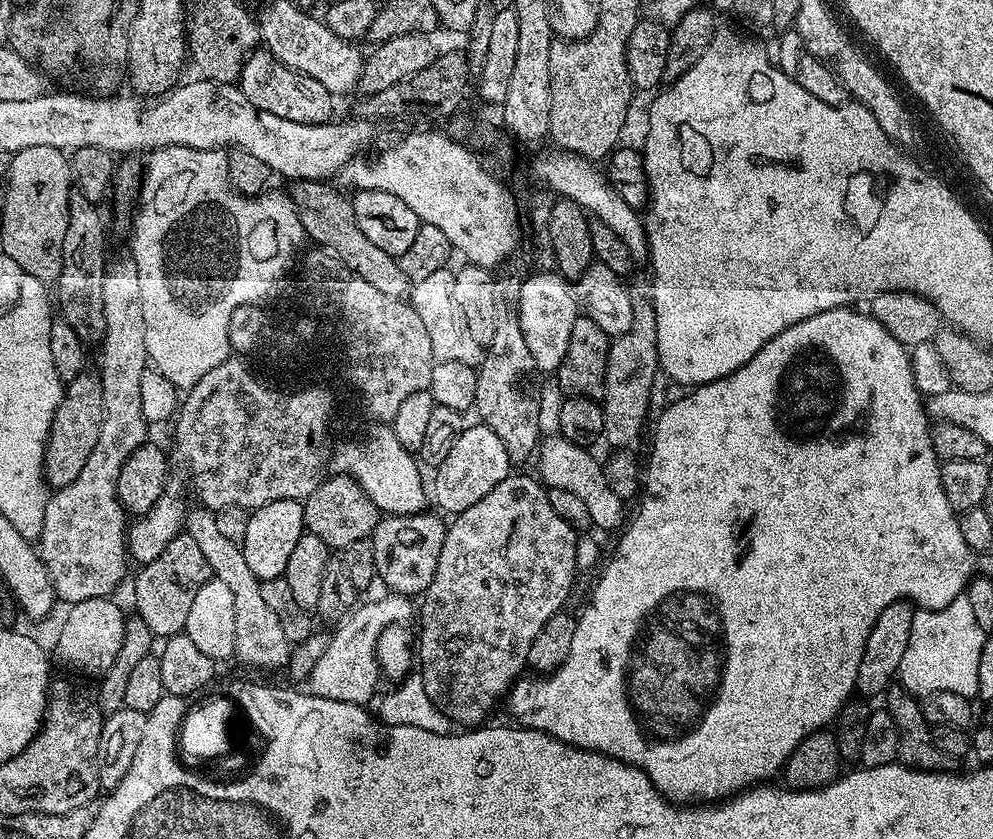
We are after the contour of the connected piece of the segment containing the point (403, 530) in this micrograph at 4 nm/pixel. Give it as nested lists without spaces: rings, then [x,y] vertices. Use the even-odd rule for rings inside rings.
[[[431,511],[415,512],[409,516],[385,515],[370,537],[374,546],[374,566],[379,583],[384,583],[389,593],[398,596],[416,598],[423,594],[434,582],[434,570],[438,570],[438,554],[442,554],[442,542],[446,538],[448,529],[445,521],[440,521],[439,515],[431,516]]]

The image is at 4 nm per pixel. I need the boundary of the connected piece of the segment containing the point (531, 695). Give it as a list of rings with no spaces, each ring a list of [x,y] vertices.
[[[847,307],[847,308],[831,308],[831,309],[830,309],[830,310],[826,310],[826,311],[825,311],[825,312],[823,312],[823,313],[822,313],[822,314],[814,314],[814,318],[813,318],[813,319],[812,319],[812,320],[811,320],[811,321],[810,321],[810,328],[812,328],[812,332],[813,332],[813,336],[812,336],[812,340],[800,340],[800,331],[802,331],[802,328],[801,328],[801,325],[799,325],[799,324],[795,324],[795,325],[794,325],[794,326],[790,326],[790,327],[789,327],[789,328],[787,328],[787,329],[786,329],[786,330],[782,330],[782,334],[778,334],[778,335],[777,335],[777,336],[775,336],[775,337],[774,337],[774,338],[770,338],[770,342],[766,342],[766,346],[762,346],[762,350],[758,350],[758,354],[754,354],[754,358],[750,358],[750,362],[749,362],[749,363],[748,363],[748,364],[744,364],[744,365],[742,365],[742,366],[741,366],[741,367],[740,367],[740,368],[739,368],[739,369],[738,369],[738,370],[734,370],[734,371],[733,371],[733,372],[731,372],[731,373],[729,373],[729,375],[728,375],[728,376],[723,376],[723,378],[722,378],[722,379],[720,379],[720,380],[714,380],[714,381],[712,381],[712,382],[710,382],[710,383],[709,383],[709,384],[698,384],[698,385],[695,385],[695,387],[693,387],[693,388],[692,388],[692,389],[691,389],[691,391],[689,391],[689,392],[692,392],[692,393],[690,393],[690,394],[689,394],[689,396],[684,396],[684,397],[682,397],[682,398],[681,398],[681,400],[676,400],[676,401],[674,401],[674,402],[673,402],[673,404],[672,404],[672,405],[670,405],[670,406],[669,406],[669,408],[668,408],[668,409],[666,409],[666,410],[665,410],[665,412],[664,412],[664,413],[662,413],[662,414],[661,414],[661,416],[660,416],[660,417],[658,417],[658,418],[657,418],[657,420],[656,420],[656,433],[654,433],[654,434],[653,434],[653,436],[652,436],[652,453],[650,453],[650,454],[649,454],[649,456],[648,456],[648,460],[647,460],[647,456],[646,456],[646,471],[645,471],[645,472],[644,472],[644,473],[643,473],[643,476],[642,476],[642,495],[641,495],[641,496],[640,496],[640,497],[639,497],[639,500],[640,500],[640,499],[641,499],[641,500],[640,500],[640,513],[638,513],[638,514],[637,514],[637,516],[636,516],[636,517],[634,517],[634,518],[633,518],[633,520],[632,520],[632,525],[630,525],[630,526],[629,526],[629,528],[628,528],[628,529],[626,529],[626,528],[627,528],[627,527],[625,527],[625,528],[624,528],[624,529],[623,529],[623,531],[621,531],[621,532],[620,532],[620,533],[619,533],[619,535],[620,535],[620,534],[621,534],[621,536],[620,536],[620,541],[618,541],[618,542],[617,542],[617,544],[616,544],[616,553],[614,553],[614,554],[613,554],[613,556],[612,556],[612,557],[610,557],[610,558],[609,558],[609,560],[608,560],[608,565],[606,565],[606,566],[605,566],[605,568],[604,568],[604,573],[602,573],[602,574],[601,574],[601,576],[600,576],[600,577],[598,577],[598,578],[597,578],[597,580],[596,580],[596,585],[594,585],[594,586],[593,586],[593,588],[592,588],[592,597],[590,597],[590,598],[589,598],[589,600],[588,600],[588,605],[586,605],[586,606],[585,606],[585,608],[584,608],[584,613],[582,613],[582,614],[581,614],[581,613],[579,613],[579,616],[578,616],[578,619],[577,619],[577,621],[576,621],[576,629],[575,629],[575,630],[574,630],[574,642],[570,642],[570,654],[569,654],[569,655],[568,655],[568,657],[567,657],[567,658],[566,658],[566,662],[565,662],[565,663],[564,663],[564,664],[563,664],[563,666],[561,666],[561,668],[558,668],[558,669],[555,669],[555,671],[553,671],[553,672],[552,672],[552,673],[551,673],[551,675],[549,675],[549,676],[548,676],[548,677],[547,677],[547,678],[536,678],[536,679],[540,679],[540,680],[527,680],[527,678],[524,678],[524,679],[521,679],[521,680],[520,680],[520,681],[519,681],[519,682],[516,682],[516,683],[513,683],[513,685],[512,685],[512,687],[511,687],[511,689],[510,689],[510,691],[509,691],[509,693],[508,693],[508,695],[507,695],[507,697],[506,697],[506,705],[507,705],[507,704],[508,704],[508,708],[509,708],[509,710],[510,710],[510,711],[512,711],[512,712],[513,712],[513,714],[514,714],[514,715],[516,715],[516,716],[524,716],[524,720],[522,720],[522,724],[523,724],[523,727],[525,727],[525,728],[538,728],[538,729],[540,729],[540,731],[541,731],[541,732],[547,732],[547,733],[548,733],[548,735],[550,735],[550,736],[553,736],[553,737],[554,737],[554,738],[558,738],[558,739],[559,739],[559,740],[561,740],[561,741],[562,741],[562,743],[564,743],[564,744],[573,744],[573,745],[574,745],[574,747],[576,747],[576,748],[586,748],[586,749],[588,749],[588,751],[590,751],[590,752],[600,752],[600,753],[602,753],[602,755],[604,755],[604,756],[613,756],[613,758],[614,758],[614,759],[616,759],[616,760],[621,760],[621,762],[623,762],[623,763],[624,763],[624,764],[633,764],[633,766],[635,766],[635,768],[640,768],[640,769],[642,769],[642,770],[643,770],[643,771],[644,771],[644,773],[646,773],[646,774],[647,774],[647,775],[648,775],[648,777],[649,777],[649,778],[650,778],[650,782],[651,782],[651,783],[652,783],[652,784],[653,784],[653,785],[654,785],[654,787],[656,787],[656,788],[657,788],[657,789],[658,789],[658,790],[659,790],[659,791],[660,791],[660,792],[663,792],[663,793],[664,793],[664,795],[665,795],[665,796],[667,796],[667,797],[669,797],[669,798],[671,798],[671,799],[672,799],[672,800],[673,800],[673,801],[676,801],[676,802],[720,802],[720,801],[723,801],[723,800],[724,800],[724,799],[725,799],[725,798],[728,798],[728,797],[731,797],[731,796],[732,796],[732,795],[733,795],[733,794],[735,794],[735,793],[738,793],[738,792],[742,792],[742,791],[745,791],[745,790],[747,790],[747,789],[749,789],[749,788],[751,788],[751,787],[753,787],[753,786],[756,786],[756,785],[759,785],[759,784],[760,784],[760,783],[761,783],[761,782],[764,782],[764,781],[767,781],[767,780],[764,780],[764,779],[766,779],[766,778],[767,778],[767,776],[772,776],[772,775],[774,775],[774,774],[775,774],[775,772],[776,772],[776,775],[777,775],[777,773],[779,773],[779,772],[780,772],[780,771],[781,771],[781,769],[783,769],[783,766],[784,766],[784,762],[785,762],[785,760],[787,760],[787,759],[788,759],[788,755],[789,755],[789,754],[790,754],[790,753],[791,753],[791,752],[792,752],[792,751],[794,751],[794,749],[795,749],[795,748],[797,748],[797,747],[798,747],[798,745],[799,745],[799,744],[801,744],[801,743],[802,743],[802,741],[803,741],[803,740],[804,740],[804,739],[806,739],[806,737],[807,737],[807,736],[808,736],[808,735],[809,735],[809,734],[811,734],[811,733],[812,733],[812,732],[818,732],[818,731],[821,731],[821,730],[824,730],[824,729],[827,729],[827,728],[828,728],[828,727],[829,727],[829,725],[831,725],[831,724],[832,724],[832,723],[833,723],[833,721],[835,721],[835,719],[836,719],[836,717],[837,717],[837,716],[839,716],[839,715],[840,715],[840,710],[841,710],[841,708],[843,708],[843,707],[844,707],[844,705],[845,705],[845,704],[847,704],[847,703],[849,703],[849,700],[850,700],[850,697],[851,697],[851,696],[848,696],[848,695],[850,695],[850,694],[851,694],[851,695],[853,695],[853,693],[855,693],[855,692],[856,692],[856,679],[857,679],[857,678],[858,678],[858,662],[862,662],[862,650],[866,650],[866,638],[870,638],[870,630],[871,630],[871,629],[872,629],[872,627],[873,627],[873,626],[874,626],[874,622],[878,622],[878,614],[882,614],[882,610],[886,610],[886,606],[890,606],[890,602],[898,602],[898,601],[899,601],[899,600],[907,600],[907,601],[909,601],[909,602],[911,602],[911,603],[912,603],[912,604],[913,604],[913,605],[916,605],[916,606],[919,606],[919,607],[920,607],[920,608],[921,608],[921,609],[926,609],[926,608],[941,608],[941,607],[942,607],[942,606],[950,606],[950,602],[954,602],[954,598],[958,598],[958,597],[959,597],[959,596],[962,596],[962,595],[965,595],[965,592],[966,592],[966,589],[967,589],[967,587],[968,587],[968,581],[969,581],[969,580],[971,580],[971,579],[972,579],[972,577],[973,577],[973,575],[974,575],[974,573],[975,573],[975,572],[976,572],[976,571],[977,571],[977,568],[976,568],[976,560],[977,560],[977,557],[976,557],[976,556],[975,556],[975,555],[974,555],[974,553],[973,553],[973,550],[972,550],[972,548],[971,548],[971,547],[970,547],[970,546],[966,546],[966,538],[962,538],[962,530],[961,530],[961,529],[960,529],[960,521],[959,521],[959,519],[958,519],[958,513],[957,513],[957,511],[956,511],[956,509],[954,509],[954,508],[952,508],[952,507],[951,507],[951,506],[950,506],[950,502],[949,502],[949,501],[948,501],[948,499],[947,499],[947,498],[946,498],[946,494],[945,494],[945,493],[944,493],[944,491],[943,491],[943,490],[942,490],[942,482],[941,482],[941,481],[940,481],[940,465],[941,465],[941,461],[940,461],[940,460],[939,460],[939,459],[937,459],[937,460],[924,460],[924,440],[929,440],[929,439],[931,439],[931,433],[930,433],[930,417],[929,417],[929,415],[928,415],[928,413],[927,413],[927,411],[926,411],[926,404],[925,404],[925,401],[924,401],[924,400],[923,400],[923,399],[922,399],[922,393],[920,393],[920,392],[919,392],[919,391],[918,391],[918,389],[917,389],[917,388],[916,388],[916,383],[915,383],[915,382],[914,382],[914,374],[913,374],[913,373],[912,373],[912,361],[911,361],[911,359],[910,359],[910,352],[909,352],[909,349],[907,349],[907,348],[905,348],[905,347],[904,347],[904,345],[903,345],[903,344],[899,344],[899,343],[898,343],[898,341],[897,341],[897,340],[895,340],[895,339],[894,339],[894,338],[893,338],[893,336],[891,336],[891,335],[890,335],[890,333],[888,333],[888,332],[887,332],[887,330],[885,330],[885,328],[884,328],[884,327],[882,327],[882,326],[881,326],[881,325],[880,325],[880,323],[878,323],[878,321],[876,321],[876,320],[875,320],[875,319],[874,319],[874,317],[873,317],[873,316],[872,316],[872,315],[871,315],[871,314],[869,314],[869,313],[868,313],[868,312],[867,312],[867,311],[864,311],[864,312],[852,312],[852,311],[856,311],[856,310],[853,310],[853,309],[852,309],[852,308],[851,308],[851,307]]]

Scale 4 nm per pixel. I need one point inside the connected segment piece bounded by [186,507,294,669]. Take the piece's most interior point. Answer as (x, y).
(260, 641)

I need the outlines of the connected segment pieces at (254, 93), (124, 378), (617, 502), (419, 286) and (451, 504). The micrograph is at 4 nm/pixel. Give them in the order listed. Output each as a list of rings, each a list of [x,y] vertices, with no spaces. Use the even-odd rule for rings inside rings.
[[[257,50],[249,56],[248,61],[242,66],[238,87],[258,110],[278,114],[278,118],[290,118],[290,122],[303,124],[327,124],[333,119],[333,93],[328,92],[326,86],[322,86],[322,82],[290,70],[266,50]]]
[[[124,258],[124,261],[122,261],[121,264],[109,263],[107,265],[104,273],[104,281],[102,282],[102,302],[104,303],[104,313],[106,314],[106,330],[104,331],[102,347],[99,349],[99,351],[101,350],[101,368],[98,369],[98,375],[104,390],[104,397],[106,398],[106,414],[104,415],[104,421],[102,422],[102,434],[98,434],[98,446],[94,446],[94,454],[90,454],[90,458],[86,458],[86,466],[82,466],[82,471],[78,473],[78,478],[74,478],[74,482],[70,482],[66,487],[59,488],[49,495],[48,505],[44,511],[44,521],[42,522],[42,534],[40,535],[38,541],[40,559],[43,560],[46,570],[50,574],[50,578],[52,579],[52,588],[56,591],[57,597],[59,597],[61,601],[65,600],[65,605],[68,606],[78,602],[85,602],[87,599],[102,599],[104,597],[111,597],[113,595],[112,591],[114,591],[115,588],[123,582],[124,575],[128,572],[128,564],[130,565],[130,520],[127,520],[127,518],[124,517],[126,508],[118,495],[116,483],[118,482],[118,476],[126,460],[140,448],[141,444],[145,443],[145,441],[149,439],[148,429],[150,429],[150,424],[144,419],[141,393],[142,372],[144,368],[149,367],[150,364],[148,351],[146,350],[144,295],[138,286],[138,270],[136,269],[135,264],[132,263],[131,259]]]
[[[554,434],[539,445],[538,460],[540,456],[540,476],[545,480],[548,488],[561,488],[570,490],[570,494],[578,494],[582,502],[590,510],[590,518],[595,527],[616,528],[621,527],[620,519],[624,516],[625,501],[614,494],[614,490],[608,481],[608,475],[604,472],[603,463],[595,460],[584,444],[576,444],[573,440],[566,439],[561,434]],[[620,524],[620,525],[619,525]]]
[[[451,267],[434,270],[434,274],[429,274],[427,278],[417,280],[411,285],[410,303],[418,318],[422,318],[422,326],[426,326],[430,350],[436,360],[466,362],[476,366],[482,359],[482,346],[474,342],[474,334],[470,334],[470,326],[466,326],[466,314],[462,314],[462,306],[458,306],[458,298],[454,298],[453,279],[454,272]]]
[[[483,422],[475,423],[469,423],[458,434],[454,446],[450,446],[450,454],[446,454],[445,460],[434,469],[434,504],[436,500],[441,513],[455,514],[474,506],[474,502],[486,498],[486,494],[490,494],[490,490],[494,490],[498,482],[510,475],[510,461],[506,446],[502,446],[502,438],[498,438],[498,434],[494,434],[494,430],[490,430]]]

